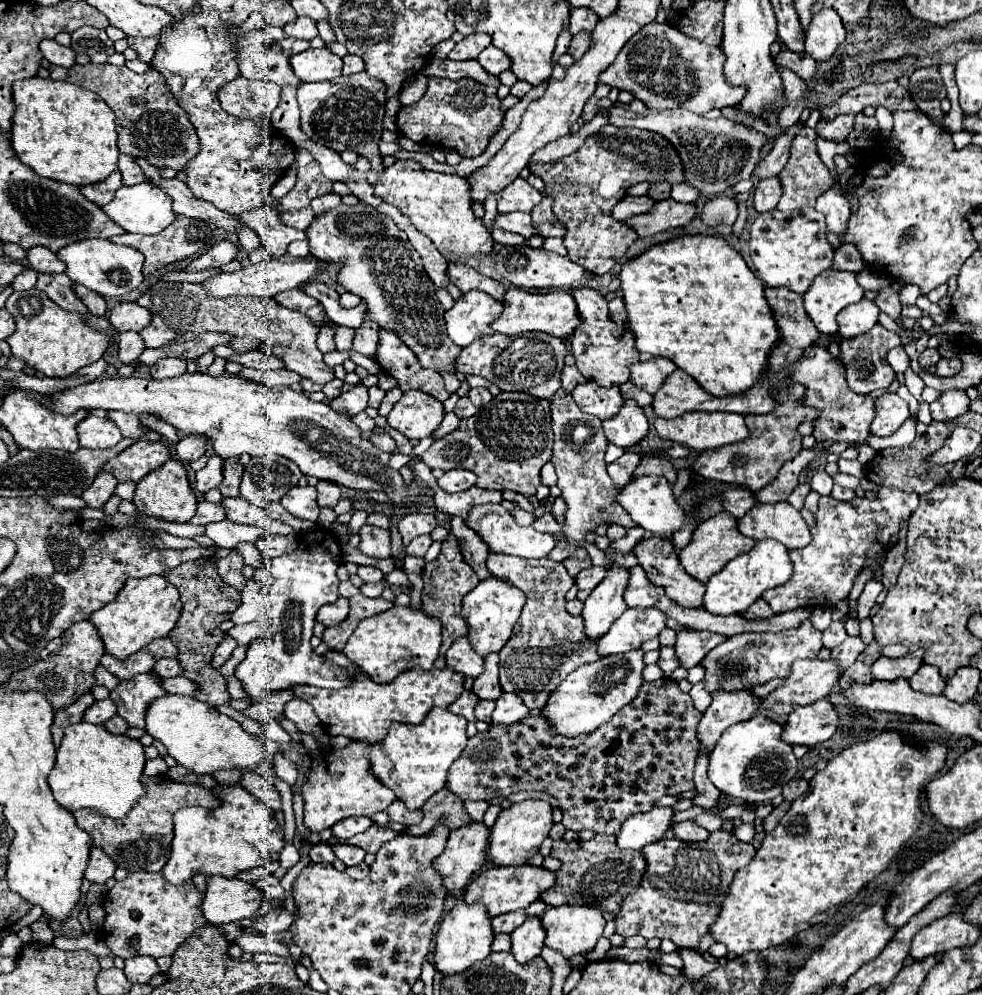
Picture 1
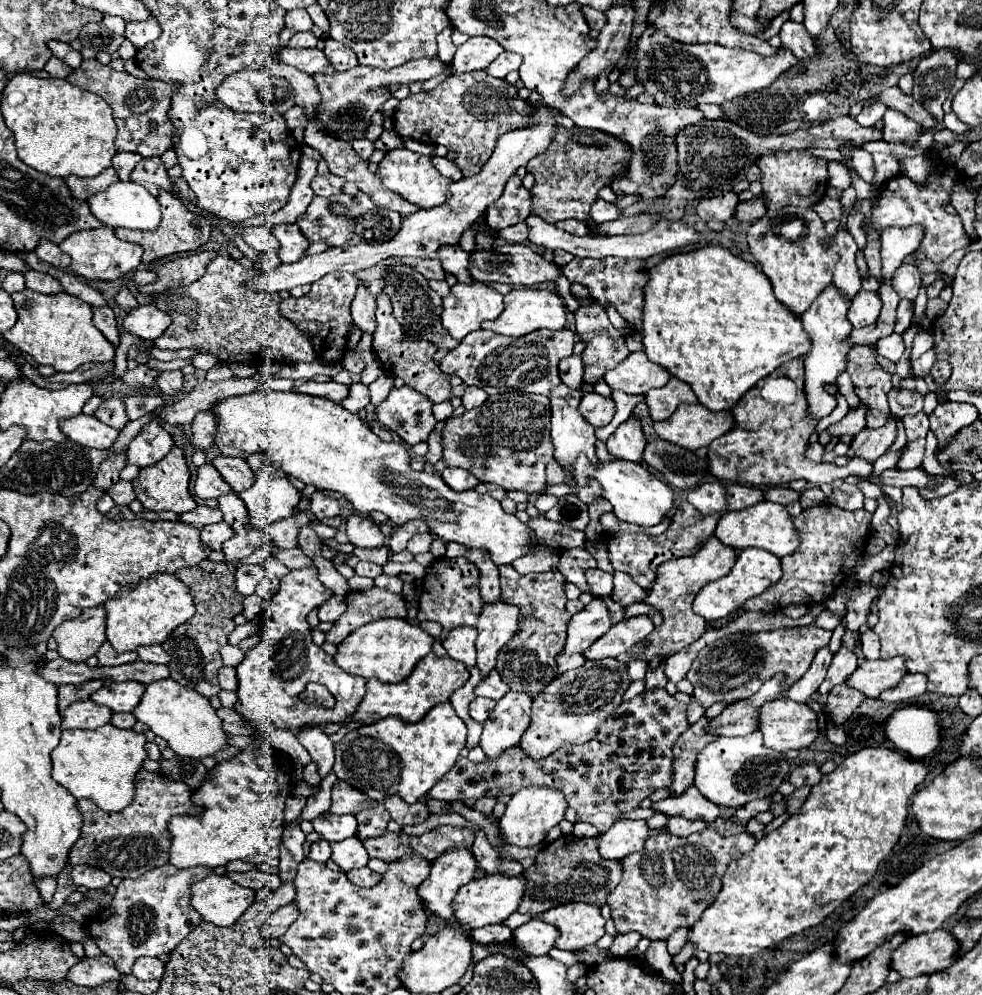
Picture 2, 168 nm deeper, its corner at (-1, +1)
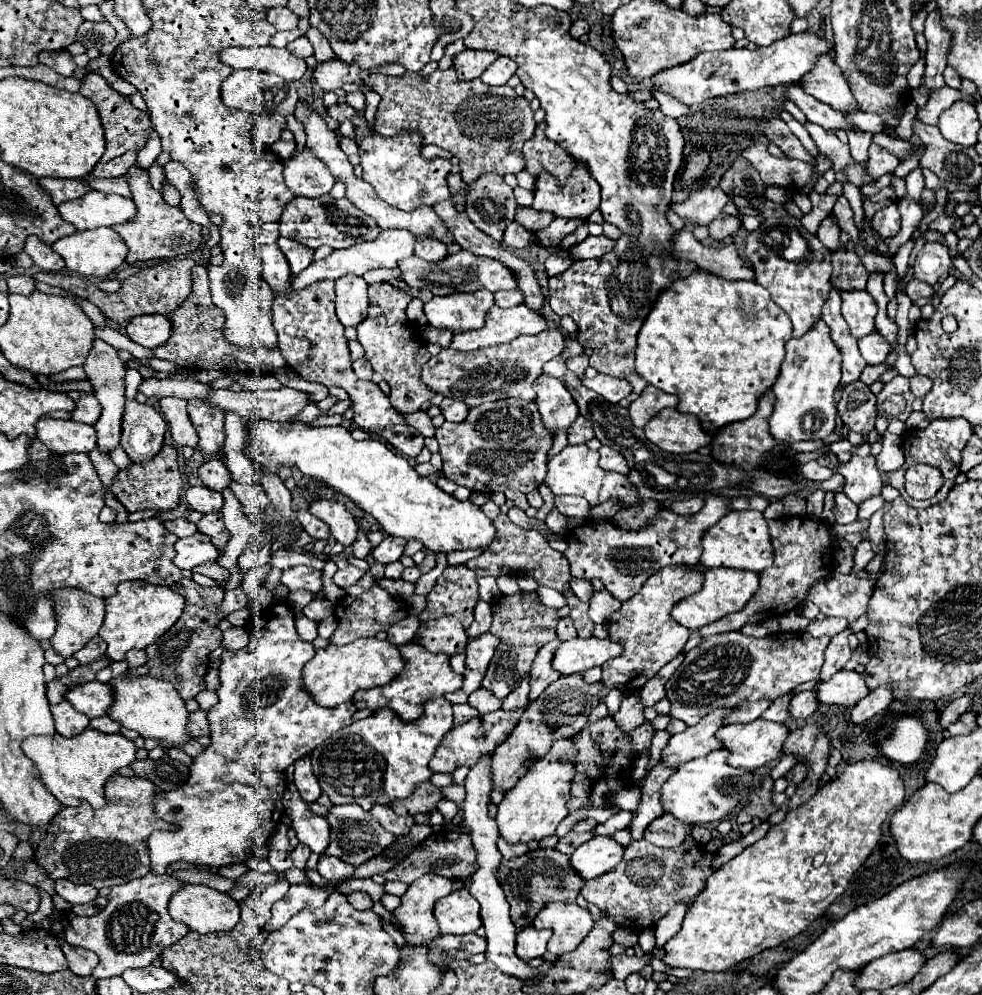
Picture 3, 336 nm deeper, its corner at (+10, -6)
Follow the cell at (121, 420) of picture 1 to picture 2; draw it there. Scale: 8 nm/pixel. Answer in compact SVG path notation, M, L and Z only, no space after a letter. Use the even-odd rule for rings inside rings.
M107 398L101 402L101 406L95 412L95 418L105 422L107 426L113 426L115 430L123 430L123 426L129 422L125 402L119 398Z

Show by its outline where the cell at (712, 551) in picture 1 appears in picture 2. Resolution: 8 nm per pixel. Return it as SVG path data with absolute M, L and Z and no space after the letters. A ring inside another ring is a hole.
M713 534L705 540L705 544L693 552L691 556L683 556L683 558L675 558L675 560L669 560L665 562L663 566L659 566L659 578L657 578L657 584L649 590L649 596L645 598L647 604L655 606L661 614L663 614L663 626L655 628L643 642L635 644L629 652L637 654L637 658L641 660L651 660L655 654L661 654L661 656L669 656L669 654L675 654L677 650L685 648L687 644L695 642L703 632L705 632L705 618L701 618L699 614L693 612L693 600L695 600L695 594L707 584L707 582L713 582L721 576L727 576L729 570L733 568L737 560L737 550L731 548L731 546L725 546L723 542L719 542L719 538ZM645 648L643 654L639 654L639 650Z

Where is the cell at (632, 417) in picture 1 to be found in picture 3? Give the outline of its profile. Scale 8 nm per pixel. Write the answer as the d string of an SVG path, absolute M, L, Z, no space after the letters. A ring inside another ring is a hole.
M602 447L600 449L600 467L604 471L616 471L620 475L630 475L630 469L620 453L616 453L612 447Z

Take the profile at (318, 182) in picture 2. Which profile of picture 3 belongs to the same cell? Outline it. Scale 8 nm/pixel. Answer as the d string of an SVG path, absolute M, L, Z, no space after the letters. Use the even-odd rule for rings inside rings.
M306 147L302 151L292 153L282 163L284 183L294 195L320 197L328 193L336 181L332 173L328 173L328 167Z

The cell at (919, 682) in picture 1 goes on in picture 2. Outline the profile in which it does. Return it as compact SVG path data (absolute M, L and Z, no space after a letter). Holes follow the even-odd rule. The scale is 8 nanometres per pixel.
M905 674L905 678L893 686L891 690L885 690L879 698L885 702L907 702L911 698L919 698L927 692L927 676L925 674Z

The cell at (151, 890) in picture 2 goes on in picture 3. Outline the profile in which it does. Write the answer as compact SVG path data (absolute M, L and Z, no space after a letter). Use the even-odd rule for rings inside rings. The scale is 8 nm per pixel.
M154 873L132 879L124 885L116 885L108 895L108 905L98 915L80 917L72 911L64 911L60 915L64 939L70 945L90 949L100 957L100 965L96 965L92 973L94 979L116 977L126 969L146 967L162 953L164 947L176 943L188 933L186 925L172 921L172 917L168 915L168 901L180 887L180 881L172 881L170 875Z

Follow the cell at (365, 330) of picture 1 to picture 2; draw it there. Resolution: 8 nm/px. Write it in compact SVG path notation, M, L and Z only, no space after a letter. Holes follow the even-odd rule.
M359 282L355 300L351 304L351 316L353 316L355 326L361 328L361 332L369 332L369 334L375 332L375 328L377 328L377 322L375 322L375 296L371 296L367 292L363 282Z

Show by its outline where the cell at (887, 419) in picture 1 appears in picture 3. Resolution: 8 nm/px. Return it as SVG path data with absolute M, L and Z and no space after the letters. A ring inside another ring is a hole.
M852 455L850 463L840 465L840 475L844 475L844 489L842 493L860 505L862 501L878 495L882 491L882 479L880 471L876 469L874 457L858 457Z

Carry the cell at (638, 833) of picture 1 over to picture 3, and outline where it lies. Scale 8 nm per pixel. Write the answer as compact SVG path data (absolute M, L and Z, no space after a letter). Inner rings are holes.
M592 837L570 855L568 863L582 879L588 881L600 877L600 873L608 873L608 869L618 865L622 853L624 847L620 847L612 837Z

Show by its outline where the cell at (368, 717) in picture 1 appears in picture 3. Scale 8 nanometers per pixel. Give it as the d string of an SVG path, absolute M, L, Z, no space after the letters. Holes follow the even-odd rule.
M408 643L400 647L400 653L404 657L404 669L400 675L396 675L388 685L384 687L374 687L374 689L366 689L366 691L358 691L354 695L354 705L358 709L382 709L382 707L390 707L394 709L394 713L404 719L404 721L414 721L420 717L424 701L432 699L432 697L442 697L448 691L458 691L462 687L462 675L456 673L450 663L448 663L448 655L444 653L430 653L426 651L422 645L416 643Z

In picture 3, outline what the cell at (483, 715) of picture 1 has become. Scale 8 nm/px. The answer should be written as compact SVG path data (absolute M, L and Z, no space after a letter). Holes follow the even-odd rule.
M468 703L464 705L454 705L454 725L462 725L466 721L470 721L472 717L476 717L476 709L472 709Z

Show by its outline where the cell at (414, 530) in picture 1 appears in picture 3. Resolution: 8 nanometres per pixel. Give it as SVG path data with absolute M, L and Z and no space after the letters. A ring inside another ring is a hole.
M384 537L382 543L378 547L372 549L372 557L374 561L382 563L382 565L388 565L388 563L394 563L394 561L400 561L402 553L404 553L404 547L406 547L406 541L400 539L400 537Z

